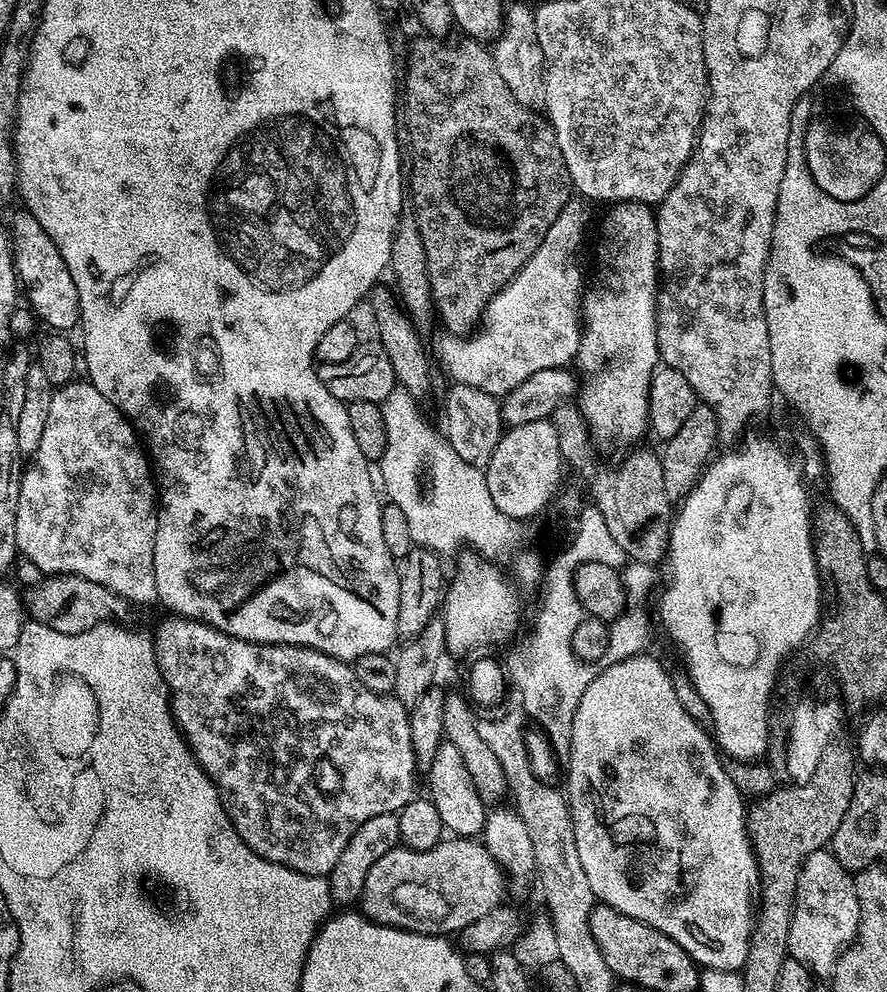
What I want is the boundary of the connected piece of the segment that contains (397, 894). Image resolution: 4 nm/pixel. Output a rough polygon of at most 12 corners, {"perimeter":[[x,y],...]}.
{"perimeter":[[476,838],[391,848],[358,901],[377,924],[459,934],[505,899]]}

